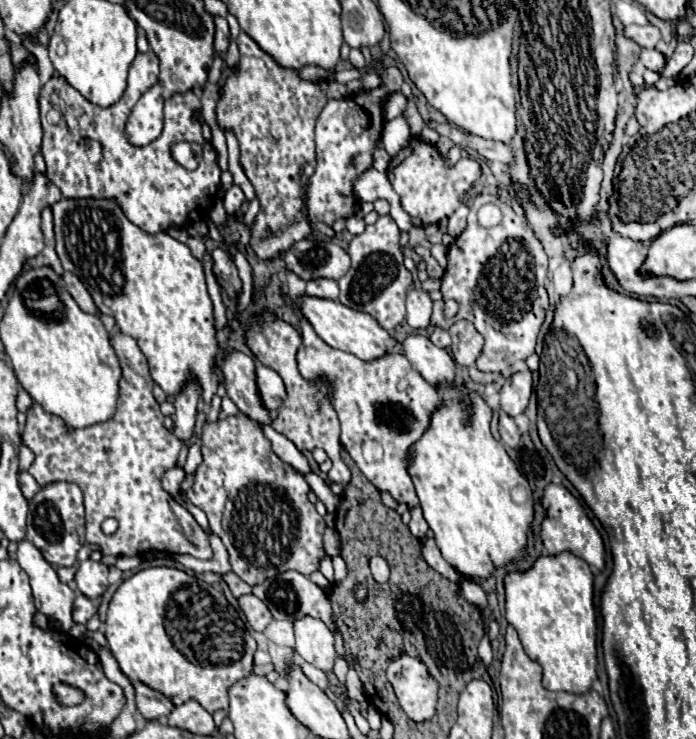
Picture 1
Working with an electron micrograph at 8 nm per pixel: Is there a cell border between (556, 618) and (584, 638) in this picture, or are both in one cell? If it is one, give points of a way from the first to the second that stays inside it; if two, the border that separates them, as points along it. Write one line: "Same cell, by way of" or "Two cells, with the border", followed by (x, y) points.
Same cell, by way of (569, 630)

